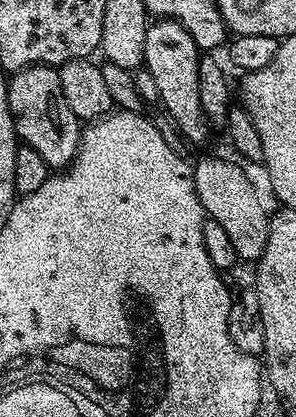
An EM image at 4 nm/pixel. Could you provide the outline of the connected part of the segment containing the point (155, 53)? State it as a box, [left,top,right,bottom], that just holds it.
[144,19,208,141]

